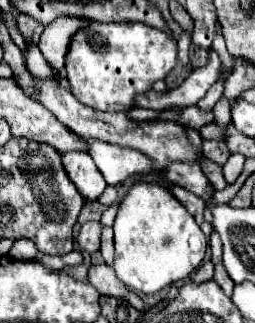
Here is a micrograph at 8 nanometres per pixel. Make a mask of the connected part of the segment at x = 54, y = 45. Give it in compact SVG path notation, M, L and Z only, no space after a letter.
M58 18L54 24L48 24L40 36L40 50L44 54L46 60L50 60L58 70L64 68L64 56L70 44L70 38L74 32L78 32L80 28L84 28L86 24L90 24L88 20L80 20L80 18Z

